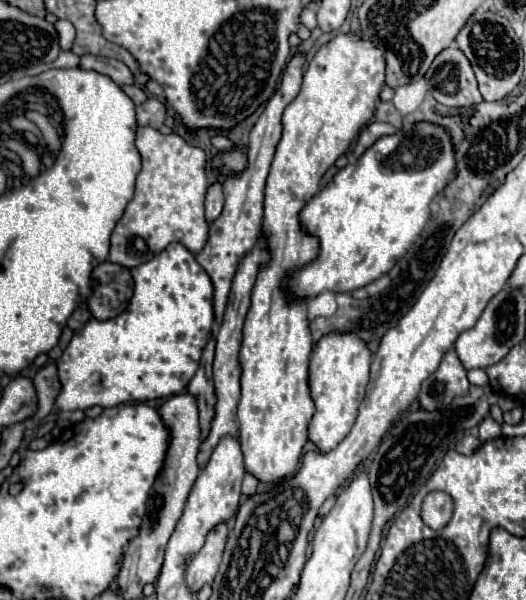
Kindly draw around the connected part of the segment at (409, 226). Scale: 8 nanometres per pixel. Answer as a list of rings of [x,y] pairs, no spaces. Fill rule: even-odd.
[[[415,122],[407,132],[397,132],[397,134],[391,134],[391,136],[381,136],[371,148],[367,148],[367,152],[365,152],[355,164],[347,164],[345,168],[341,168],[341,170],[333,176],[333,180],[331,180],[319,194],[315,194],[315,196],[305,204],[305,208],[301,210],[301,224],[303,224],[303,228],[305,228],[307,232],[311,232],[313,236],[317,236],[317,238],[321,240],[321,250],[319,250],[319,256],[317,256],[311,264],[307,264],[305,268],[297,270],[295,276],[291,276],[291,278],[285,282],[285,286],[287,286],[289,292],[291,292],[291,296],[295,296],[295,298],[315,298],[317,294],[321,294],[321,292],[325,292],[325,290],[331,290],[331,292],[353,292],[353,290],[363,288],[363,286],[367,286],[369,282],[377,280],[379,276],[387,274],[387,272],[395,266],[395,262],[407,252],[407,248],[419,238],[419,232],[425,228],[425,224],[427,224],[427,220],[429,220],[429,216],[431,216],[431,208],[429,208],[429,206],[431,206],[433,198],[435,198],[453,178],[455,178],[455,152],[453,152],[451,136],[449,136],[449,132],[447,132],[445,128],[439,128],[439,124]]]

